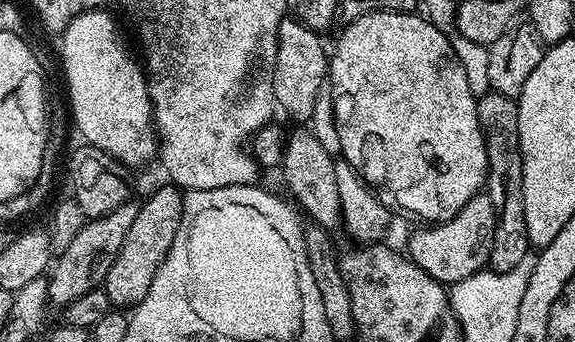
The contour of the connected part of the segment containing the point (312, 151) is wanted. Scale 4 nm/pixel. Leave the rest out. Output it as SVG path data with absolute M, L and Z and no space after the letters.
M292 130L288 132L285 141L285 156L279 171L280 174L285 174L285 183L290 191L288 194L306 216L310 215L308 218L312 222L326 229L342 226L339 193L335 185L335 159L334 156L329 156L328 149L311 132Z

